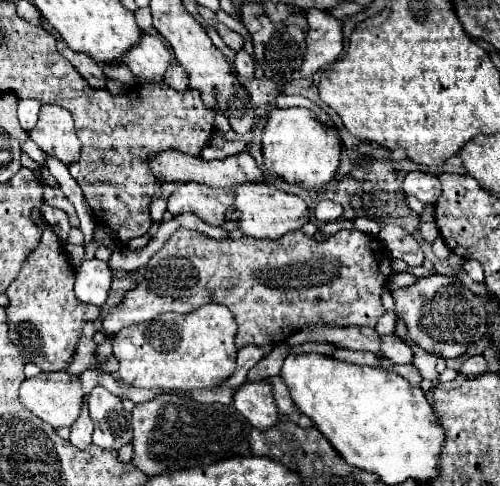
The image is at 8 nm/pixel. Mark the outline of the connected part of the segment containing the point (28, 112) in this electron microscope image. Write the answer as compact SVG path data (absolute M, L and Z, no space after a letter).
M35 98L19 100L19 124L25 132L29 132L37 124L37 116L41 110L41 102Z

